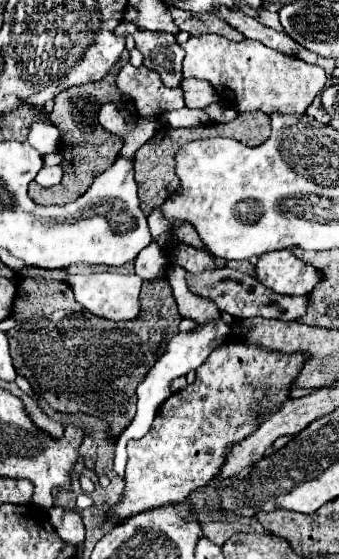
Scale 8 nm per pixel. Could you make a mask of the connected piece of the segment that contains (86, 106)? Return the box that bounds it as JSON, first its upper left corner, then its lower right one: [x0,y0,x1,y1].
[28,67,138,205]

